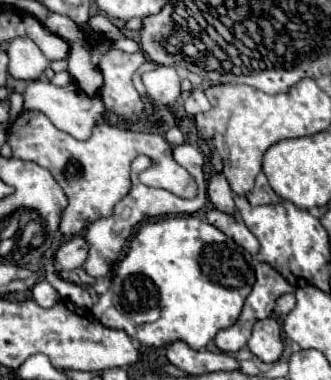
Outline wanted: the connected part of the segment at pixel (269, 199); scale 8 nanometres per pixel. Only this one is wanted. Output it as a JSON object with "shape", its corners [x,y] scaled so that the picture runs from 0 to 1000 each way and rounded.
{"shape":[[[795,455],[776,461],[776,476],[770,476],[770,497],[764,508],[746,513],[752,534],[764,539],[831,539],[831,534],[849,534],[849,518],[813,492],[807,482],[807,466]]]}

